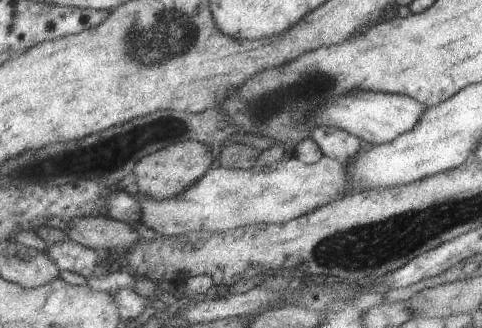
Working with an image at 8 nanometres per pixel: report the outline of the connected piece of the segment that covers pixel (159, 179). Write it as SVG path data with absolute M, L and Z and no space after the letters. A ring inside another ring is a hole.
M184 141L168 145L141 159L135 167L135 173L131 180L136 181L140 191L152 199L174 197L206 175L213 160L210 151L211 148L206 144L196 141Z

